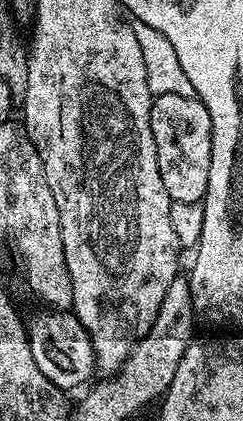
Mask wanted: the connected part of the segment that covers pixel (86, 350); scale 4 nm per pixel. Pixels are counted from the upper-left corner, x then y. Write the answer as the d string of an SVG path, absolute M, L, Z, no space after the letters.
M41 309L33 320L28 320L27 330L31 357L35 357L35 365L39 365L47 381L69 393L72 392L72 387L84 388L94 378L92 375L97 371L97 358L93 352L91 337L76 315L65 309Z

